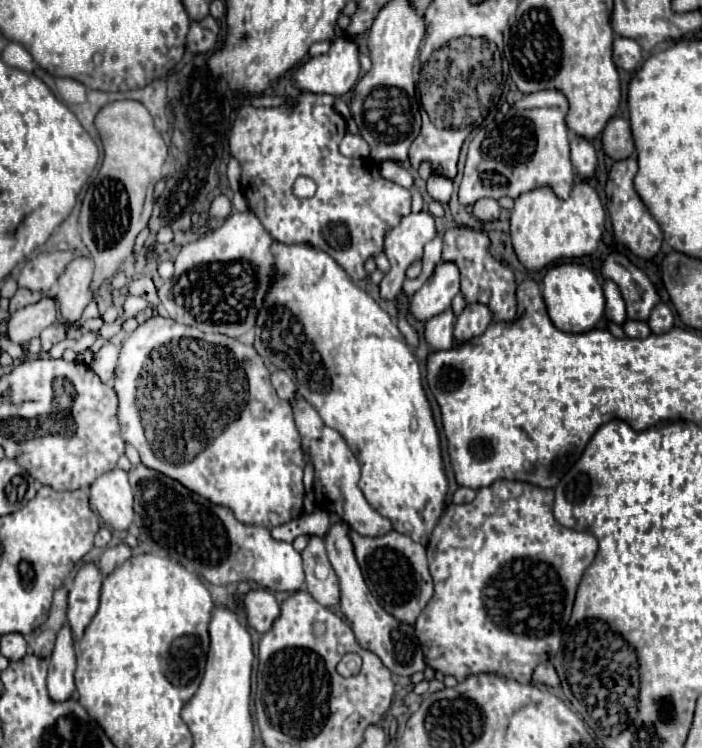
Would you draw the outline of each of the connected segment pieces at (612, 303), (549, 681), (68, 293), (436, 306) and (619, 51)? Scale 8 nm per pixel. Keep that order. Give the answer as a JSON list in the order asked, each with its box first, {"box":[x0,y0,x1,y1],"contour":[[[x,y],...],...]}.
[{"box":[602,281,626,325],"contour":[[[606,281],[602,285],[602,289],[604,289],[604,297],[606,297],[606,311],[604,311],[606,319],[614,321],[616,325],[622,325],[626,321],[626,309],[624,309],[624,299],[622,299],[616,283]]]},{"box":[532,663,560,687],"contour":[[[540,663],[536,669],[534,669],[534,675],[532,679],[536,683],[544,683],[544,685],[550,685],[550,687],[558,687],[560,685],[560,679],[554,671],[554,667],[550,663]]]},{"box":[54,255,92,327],"contour":[[[78,255],[66,265],[64,273],[58,279],[54,299],[58,299],[60,303],[60,313],[64,317],[66,327],[74,323],[82,315],[84,307],[90,303],[92,271],[92,259],[88,255]]]},{"box":[410,263,460,321],"contour":[[[438,263],[432,277],[414,293],[410,301],[410,313],[418,321],[428,321],[442,311],[450,309],[454,295],[460,291],[460,277],[454,263]]]},{"box":[614,39,642,71],"contour":[[[614,39],[614,63],[624,71],[636,71],[642,61],[642,51],[634,39]]]}]

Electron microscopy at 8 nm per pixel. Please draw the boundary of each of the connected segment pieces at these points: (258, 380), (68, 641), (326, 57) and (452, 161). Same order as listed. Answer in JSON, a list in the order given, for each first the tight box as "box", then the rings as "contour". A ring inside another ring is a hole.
[{"box":[114,315,304,527],"contour":[[[154,315],[152,319],[144,321],[142,325],[138,325],[136,331],[132,331],[124,341],[122,341],[122,349],[120,349],[120,359],[118,359],[118,371],[116,371],[116,383],[114,383],[114,391],[118,395],[118,423],[122,429],[122,437],[128,445],[132,445],[138,453],[142,463],[148,469],[154,469],[170,479],[178,479],[184,487],[188,487],[190,491],[202,495],[204,499],[210,499],[212,503],[230,507],[236,515],[236,519],[240,523],[250,523],[250,525],[262,525],[262,527],[276,527],[282,523],[288,523],[296,517],[302,515],[302,499],[304,499],[304,485],[302,485],[302,469],[304,469],[304,457],[302,457],[302,449],[300,449],[300,435],[298,429],[294,425],[292,419],[292,409],[290,403],[280,399],[274,391],[274,387],[270,385],[270,371],[266,369],[262,357],[256,353],[254,347],[250,345],[242,345],[238,339],[230,339],[226,335],[214,335],[214,333],[202,333],[196,327],[188,327],[188,325],[178,325],[176,321],[164,319],[160,315]],[[196,417],[196,427],[198,433],[204,435],[192,435],[192,419]]]},{"box":[48,625,76,701],"contour":[[[64,625],[58,631],[56,645],[50,657],[48,667],[48,691],[52,699],[66,701],[74,693],[74,669],[76,669],[76,649],[74,649],[74,635],[70,625]]]},{"box":[294,37,360,97],"contour":[[[336,37],[332,41],[332,47],[328,53],[312,57],[308,63],[298,67],[298,71],[294,73],[296,87],[302,91],[310,91],[310,93],[328,93],[334,97],[346,95],[356,85],[356,81],[360,77],[358,55],[360,55],[360,49],[352,37]]]},{"box":[410,110,474,179],"contour":[[[420,110],[420,115],[422,119],[420,135],[414,139],[410,147],[412,167],[418,167],[424,159],[428,159],[436,175],[444,175],[448,179],[456,177],[456,163],[458,163],[460,147],[474,127],[438,129],[424,110]]]}]

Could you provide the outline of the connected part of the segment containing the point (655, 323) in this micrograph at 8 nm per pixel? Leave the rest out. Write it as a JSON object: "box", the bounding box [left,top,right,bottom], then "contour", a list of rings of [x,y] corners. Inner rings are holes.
{"box":[648,303,674,333],"contour":[[[658,303],[648,319],[648,325],[652,329],[652,333],[666,333],[674,326],[674,317],[671,309],[665,303]]]}

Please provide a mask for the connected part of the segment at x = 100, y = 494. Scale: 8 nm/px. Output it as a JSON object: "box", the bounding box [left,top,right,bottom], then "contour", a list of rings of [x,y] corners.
{"box":[90,469,134,531],"contour":[[[112,469],[90,485],[90,507],[116,531],[130,527],[134,519],[132,505],[134,493],[128,481],[128,471],[124,469]]]}

